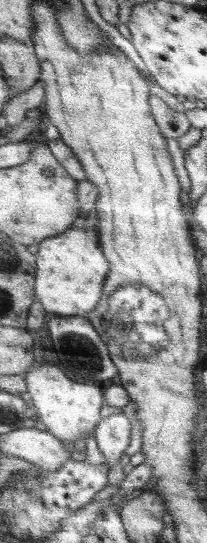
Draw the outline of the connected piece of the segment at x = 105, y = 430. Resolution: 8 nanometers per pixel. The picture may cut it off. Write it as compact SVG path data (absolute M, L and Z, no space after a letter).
M121 410L103 419L98 426L95 436L110 468L116 468L125 456L127 448L131 446L131 434L131 418Z

